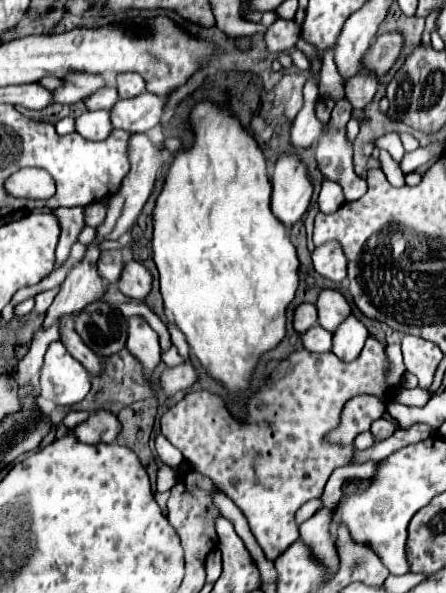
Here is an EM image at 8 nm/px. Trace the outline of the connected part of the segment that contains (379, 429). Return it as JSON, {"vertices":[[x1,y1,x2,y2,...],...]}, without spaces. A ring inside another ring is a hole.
{"vertices":[[384,418,376,420,376,422,372,424,372,428,370,428,370,432,372,432,372,436,374,436,374,440,376,440,376,442,380,442,380,440,388,438,394,430,396,430,396,424,394,424,394,422,390,422,390,420,384,420]]}

